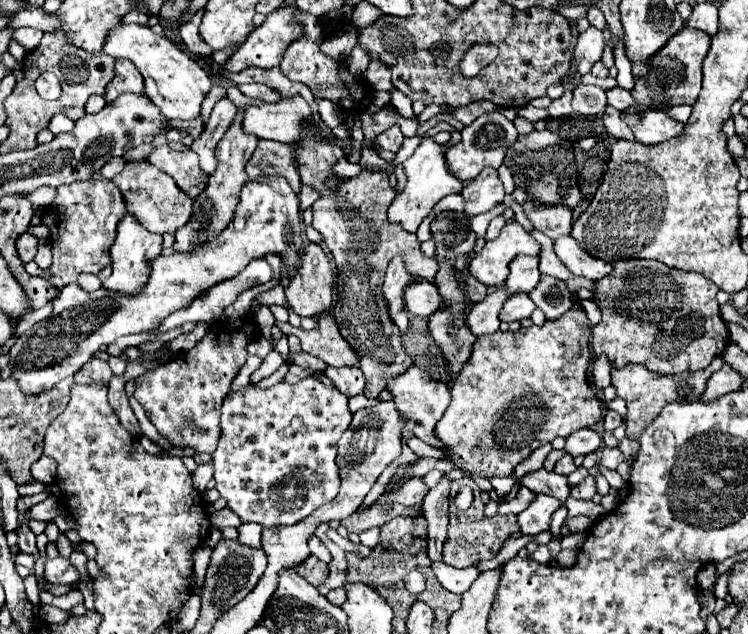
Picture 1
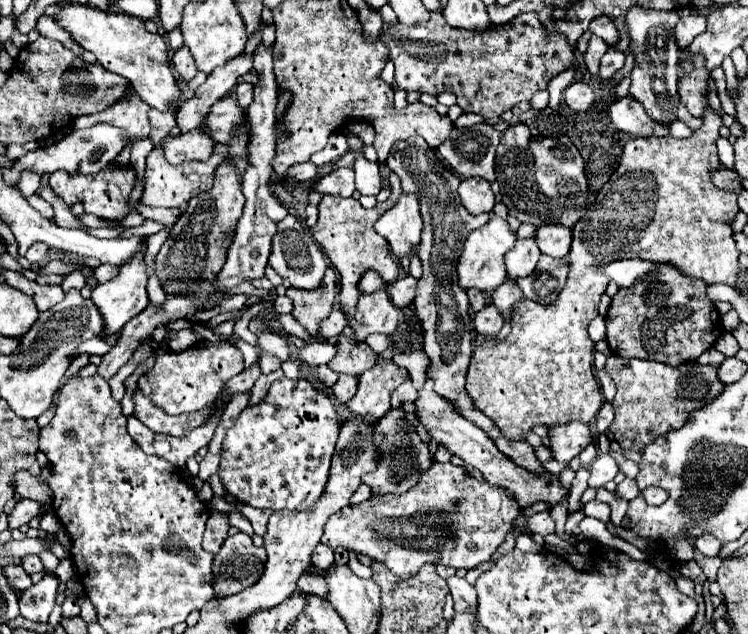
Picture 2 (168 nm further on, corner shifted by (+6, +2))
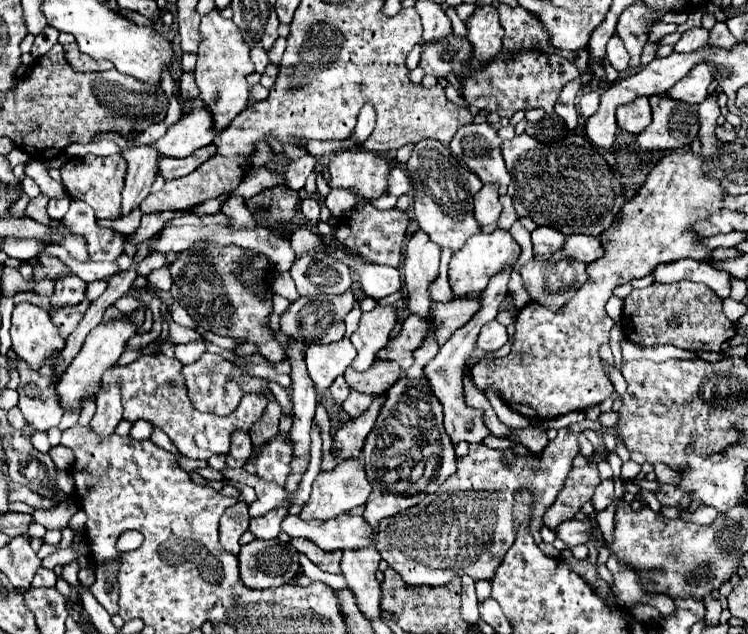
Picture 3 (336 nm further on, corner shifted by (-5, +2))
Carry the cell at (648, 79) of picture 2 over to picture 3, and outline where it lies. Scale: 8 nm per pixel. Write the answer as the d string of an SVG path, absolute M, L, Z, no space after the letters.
M651 95L649 103L653 109L653 123L637 135L637 143L641 149L679 149L689 145L697 137L697 105L675 103L675 99L667 99L667 95Z

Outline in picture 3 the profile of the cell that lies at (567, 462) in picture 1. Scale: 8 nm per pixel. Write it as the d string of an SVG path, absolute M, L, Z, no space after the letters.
M527 427L523 431L515 431L515 437L517 437L517 443L525 445L531 453L539 453L543 447L547 447L549 439L547 439L547 433L545 431L539 431L537 427Z

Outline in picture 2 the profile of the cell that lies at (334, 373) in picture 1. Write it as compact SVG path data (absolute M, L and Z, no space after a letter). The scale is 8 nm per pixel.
M342 373L336 381L336 385L332 387L332 393L338 399L338 403L348 403L356 395L356 385L358 385L356 377Z

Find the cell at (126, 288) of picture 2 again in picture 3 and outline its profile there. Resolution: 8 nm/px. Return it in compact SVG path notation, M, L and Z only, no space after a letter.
M125 313L119 319L109 319L107 323L99 323L85 339L79 355L73 359L73 363L67 367L67 371L63 373L63 379L59 381L59 397L61 397L61 405L65 409L79 409L79 399L85 393L97 393L99 391L99 381L101 375L113 367L119 359L119 355L125 351L125 343L129 337L133 337L138 333L135 323L133 323L133 313Z

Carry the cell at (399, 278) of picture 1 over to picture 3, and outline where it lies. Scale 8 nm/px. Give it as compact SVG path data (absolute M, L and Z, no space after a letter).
M377 305L373 311L361 315L359 327L351 335L351 343L355 343L357 349L355 363L351 363L355 369L365 371L375 361L379 349L387 345L389 333L397 321L395 305Z

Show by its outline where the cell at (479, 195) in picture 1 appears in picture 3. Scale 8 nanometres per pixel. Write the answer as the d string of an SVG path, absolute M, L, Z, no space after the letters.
M485 183L473 199L475 199L473 215L479 225L489 225L489 223L499 221L501 203L499 203L499 191L497 191L495 183L491 183L491 185Z

